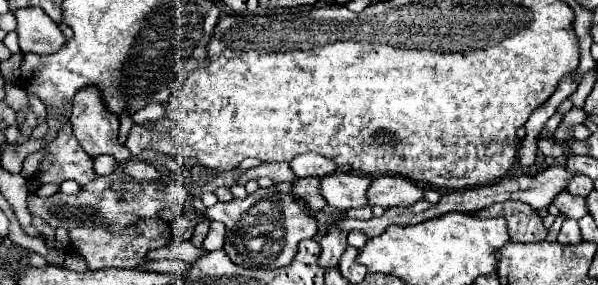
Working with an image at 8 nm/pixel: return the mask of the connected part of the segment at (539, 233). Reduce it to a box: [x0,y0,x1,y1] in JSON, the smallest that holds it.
[472,200,546,244]

